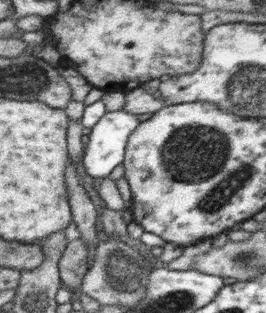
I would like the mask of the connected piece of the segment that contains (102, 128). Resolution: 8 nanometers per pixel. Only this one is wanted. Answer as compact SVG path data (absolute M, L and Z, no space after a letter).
M124 110L106 111L106 114L85 133L83 156L80 160L81 169L85 170L92 178L108 177L114 168L123 164L128 139L138 125L140 125L140 121L136 114L130 114Z

